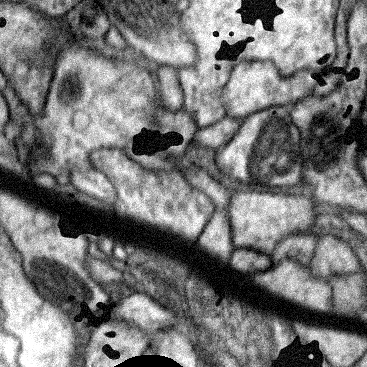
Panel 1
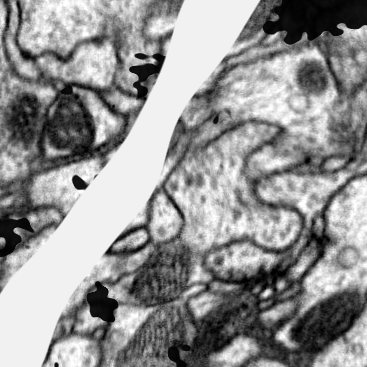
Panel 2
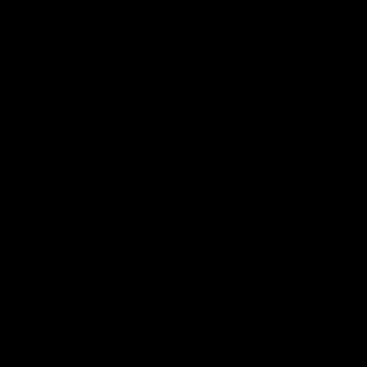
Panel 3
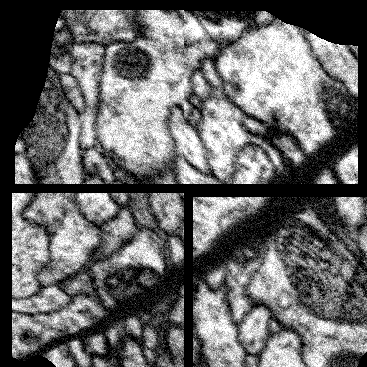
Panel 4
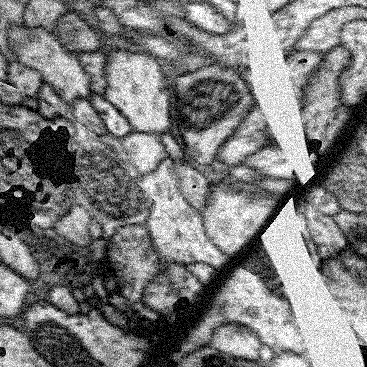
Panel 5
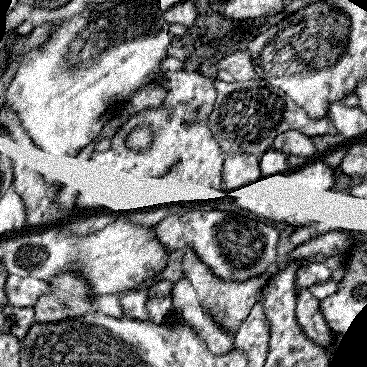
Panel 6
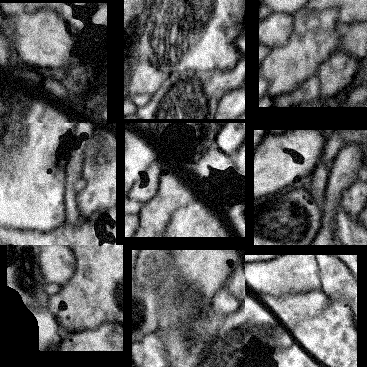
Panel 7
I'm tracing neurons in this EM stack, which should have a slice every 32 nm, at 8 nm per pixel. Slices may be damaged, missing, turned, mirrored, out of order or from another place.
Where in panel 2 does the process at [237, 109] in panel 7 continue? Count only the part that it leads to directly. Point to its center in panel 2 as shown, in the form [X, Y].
[134, 261]

